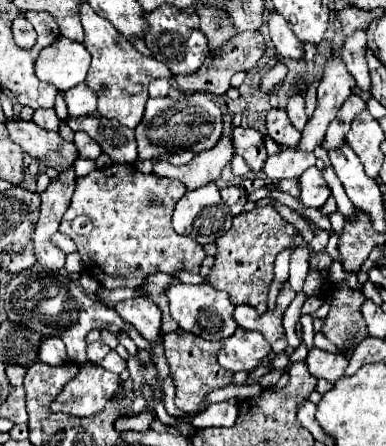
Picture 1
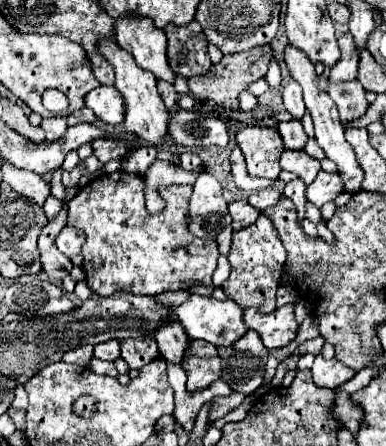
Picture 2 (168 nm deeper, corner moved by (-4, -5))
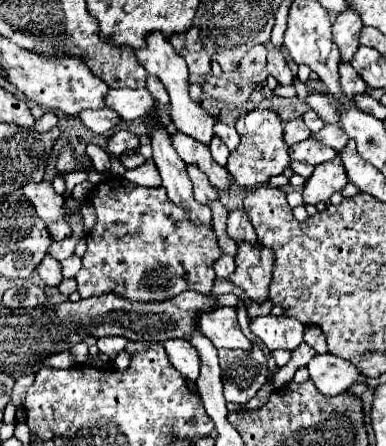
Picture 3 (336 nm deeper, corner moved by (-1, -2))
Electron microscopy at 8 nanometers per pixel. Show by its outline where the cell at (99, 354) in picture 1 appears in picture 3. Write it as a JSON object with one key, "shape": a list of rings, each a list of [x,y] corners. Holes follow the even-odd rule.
{"shape":[[[105,336],[105,338],[99,338],[97,340],[97,348],[107,354],[109,358],[115,358],[125,346],[127,346],[129,340],[123,340],[123,336]]]}

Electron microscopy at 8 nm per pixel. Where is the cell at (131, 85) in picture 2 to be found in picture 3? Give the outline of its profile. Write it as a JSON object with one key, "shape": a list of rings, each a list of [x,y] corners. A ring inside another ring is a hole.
{"shape":[[[159,124],[151,130],[151,146],[153,146],[153,162],[161,174],[161,186],[167,190],[167,196],[173,204],[189,212],[189,220],[211,226],[211,210],[209,206],[199,204],[193,198],[191,180],[185,172],[185,162],[177,156],[171,146],[171,136]]]}

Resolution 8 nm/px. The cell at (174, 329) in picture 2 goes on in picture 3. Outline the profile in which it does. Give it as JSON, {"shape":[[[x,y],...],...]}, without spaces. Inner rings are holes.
{"shape":[[[179,338],[179,340],[167,340],[165,350],[169,354],[171,364],[191,382],[195,382],[199,378],[199,356],[195,352],[195,348],[189,344],[187,338]]]}

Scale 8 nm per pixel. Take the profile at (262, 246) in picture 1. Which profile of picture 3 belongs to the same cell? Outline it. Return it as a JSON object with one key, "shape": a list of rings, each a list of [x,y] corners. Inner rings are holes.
{"shape":[[[239,244],[235,258],[235,272],[229,280],[239,286],[249,300],[267,302],[271,272],[273,272],[273,254],[269,248],[253,248],[251,244]]]}

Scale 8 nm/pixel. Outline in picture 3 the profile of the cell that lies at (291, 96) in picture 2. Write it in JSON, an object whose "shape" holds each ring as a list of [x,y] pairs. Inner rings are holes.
{"shape":[[[267,42],[267,44],[265,44],[265,48],[267,48],[269,74],[271,74],[271,76],[275,76],[275,78],[279,80],[279,84],[289,86],[289,84],[291,84],[291,80],[293,80],[293,74],[291,74],[289,66],[287,66],[287,60],[285,60],[285,56],[283,56],[281,46],[273,46],[271,42]]]}

